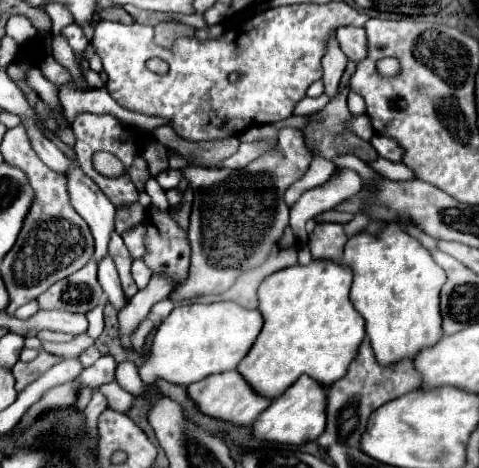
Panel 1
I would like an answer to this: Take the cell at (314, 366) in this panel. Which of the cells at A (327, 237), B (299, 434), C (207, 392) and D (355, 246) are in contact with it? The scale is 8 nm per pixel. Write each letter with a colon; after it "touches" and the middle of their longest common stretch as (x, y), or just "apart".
A: touches (328, 259)
B: touches (297, 379)
C: touches (251, 385)
D: touches (350, 300)

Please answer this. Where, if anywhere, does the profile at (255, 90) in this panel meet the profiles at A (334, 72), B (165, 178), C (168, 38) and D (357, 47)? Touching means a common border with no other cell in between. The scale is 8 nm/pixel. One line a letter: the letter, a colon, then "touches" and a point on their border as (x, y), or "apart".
A: touches (324, 55)
B: apart
C: touches (173, 42)
D: touches (344, 26)

